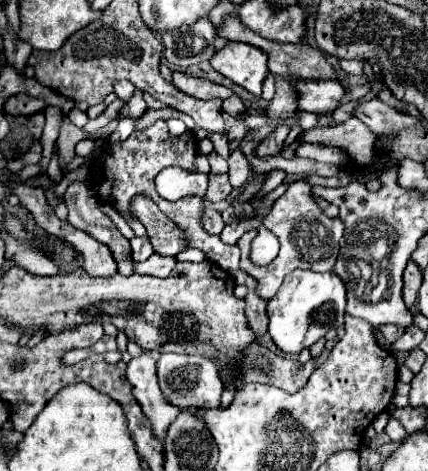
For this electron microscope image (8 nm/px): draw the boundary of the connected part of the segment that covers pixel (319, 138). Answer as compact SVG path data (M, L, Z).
M354 116L335 127L318 127L302 131L298 138L306 143L342 148L364 166L373 166L379 161L375 152L376 136L368 127L361 127L361 121Z

